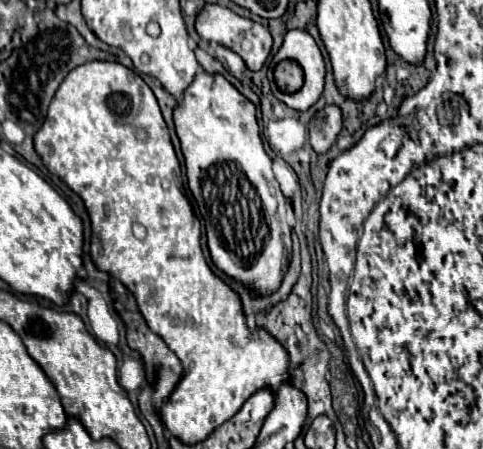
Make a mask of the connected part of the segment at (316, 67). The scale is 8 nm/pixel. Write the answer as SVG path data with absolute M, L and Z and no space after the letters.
M289 30L285 34L281 50L273 58L273 64L279 64L283 60L297 62L303 68L305 82L303 82L303 88L293 94L281 92L273 82L273 94L289 108L295 108L295 110L311 108L319 100L323 92L323 80L325 80L325 62L317 42L307 30Z

